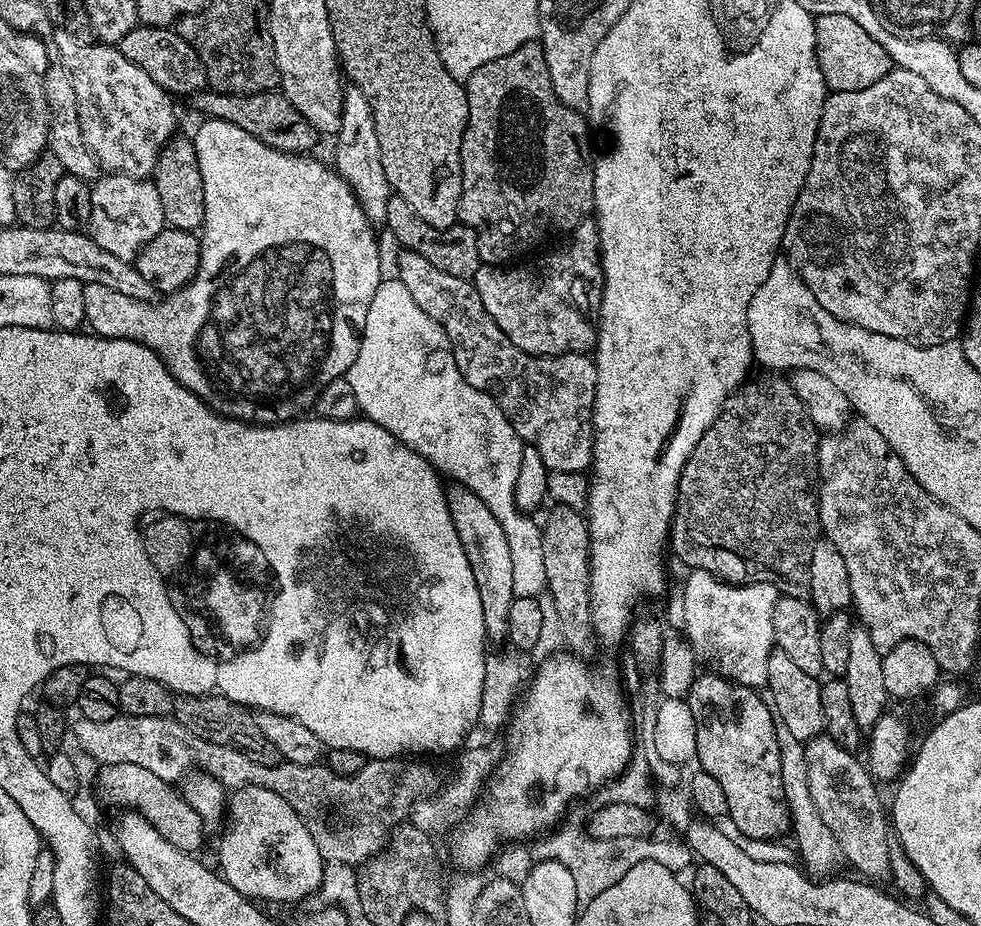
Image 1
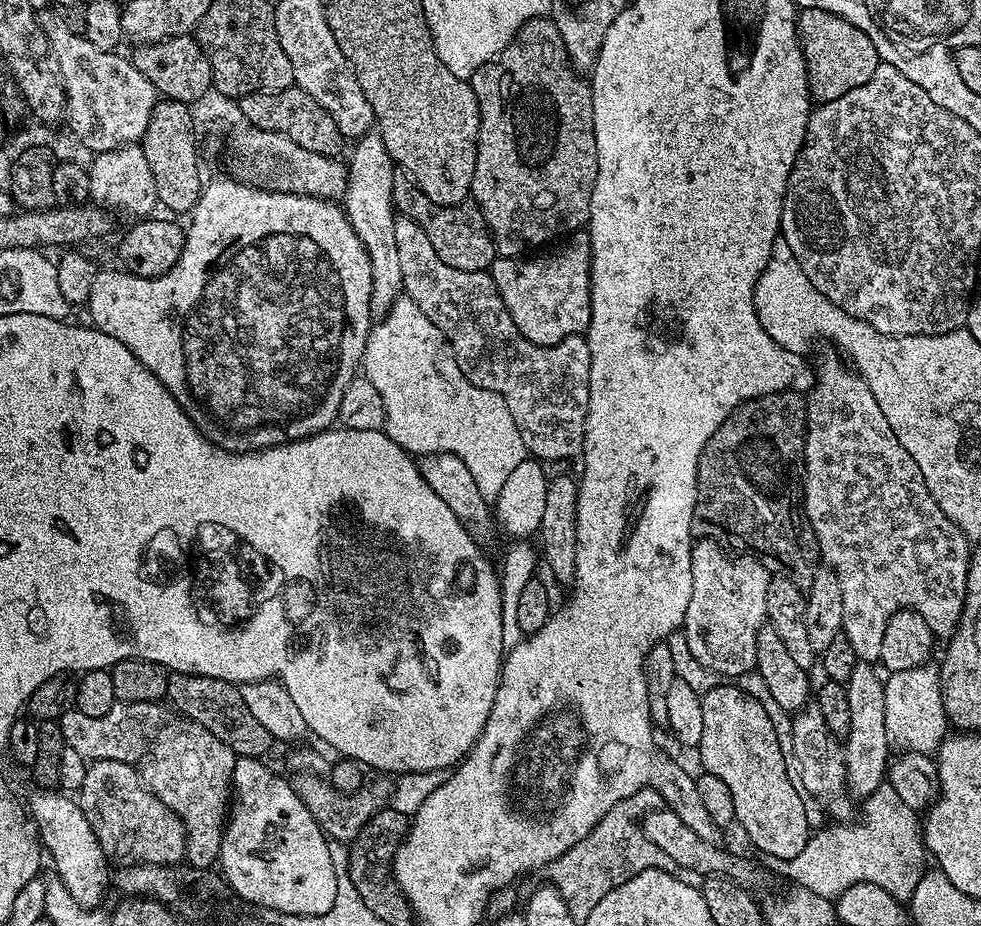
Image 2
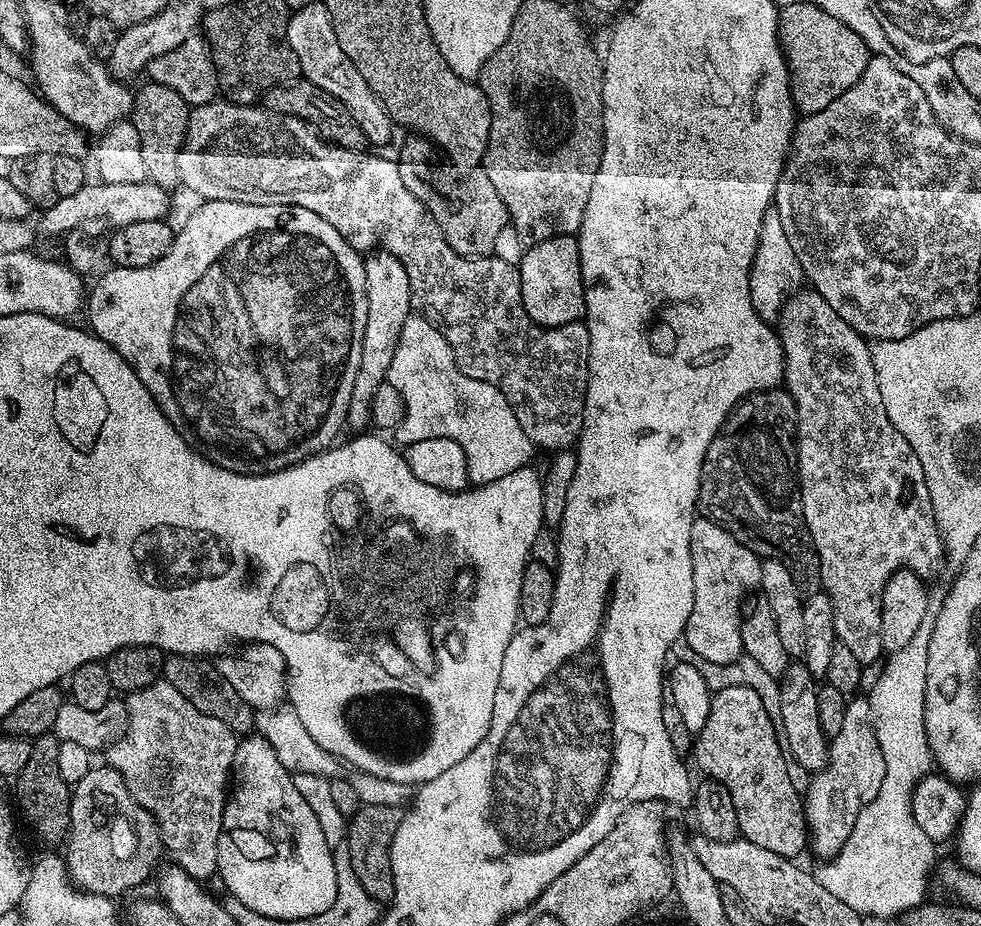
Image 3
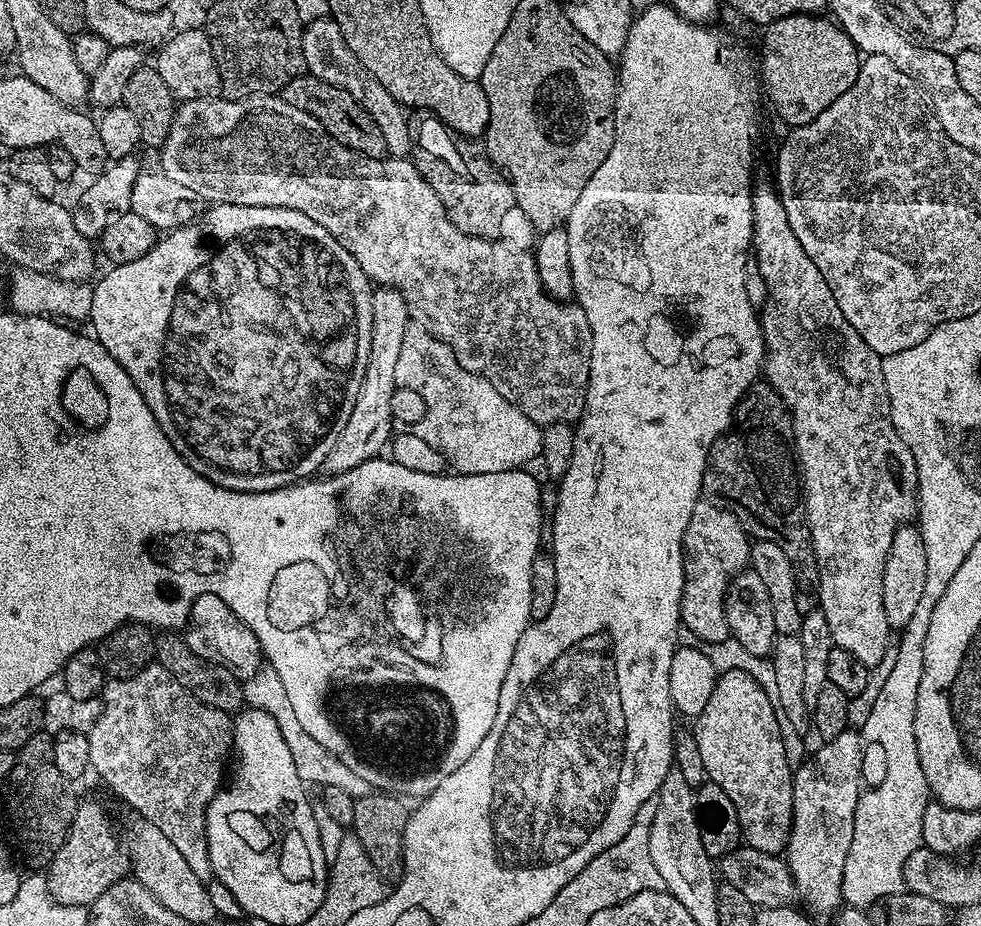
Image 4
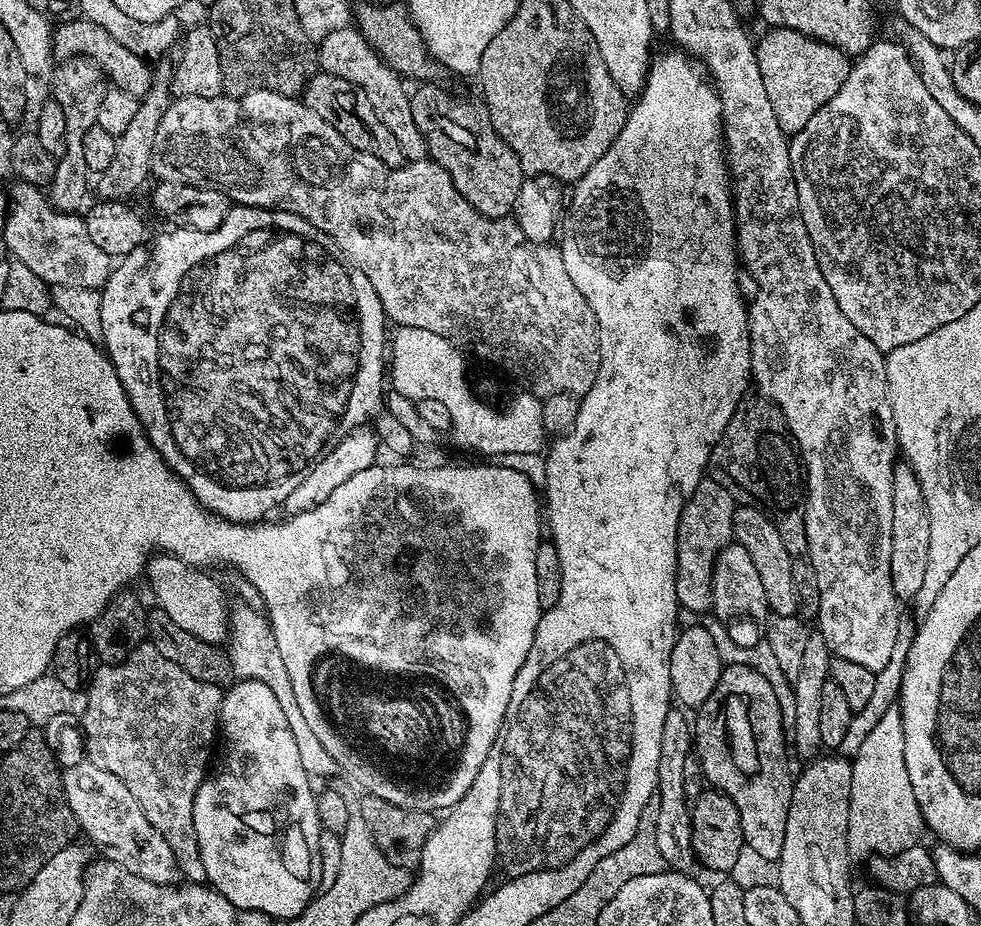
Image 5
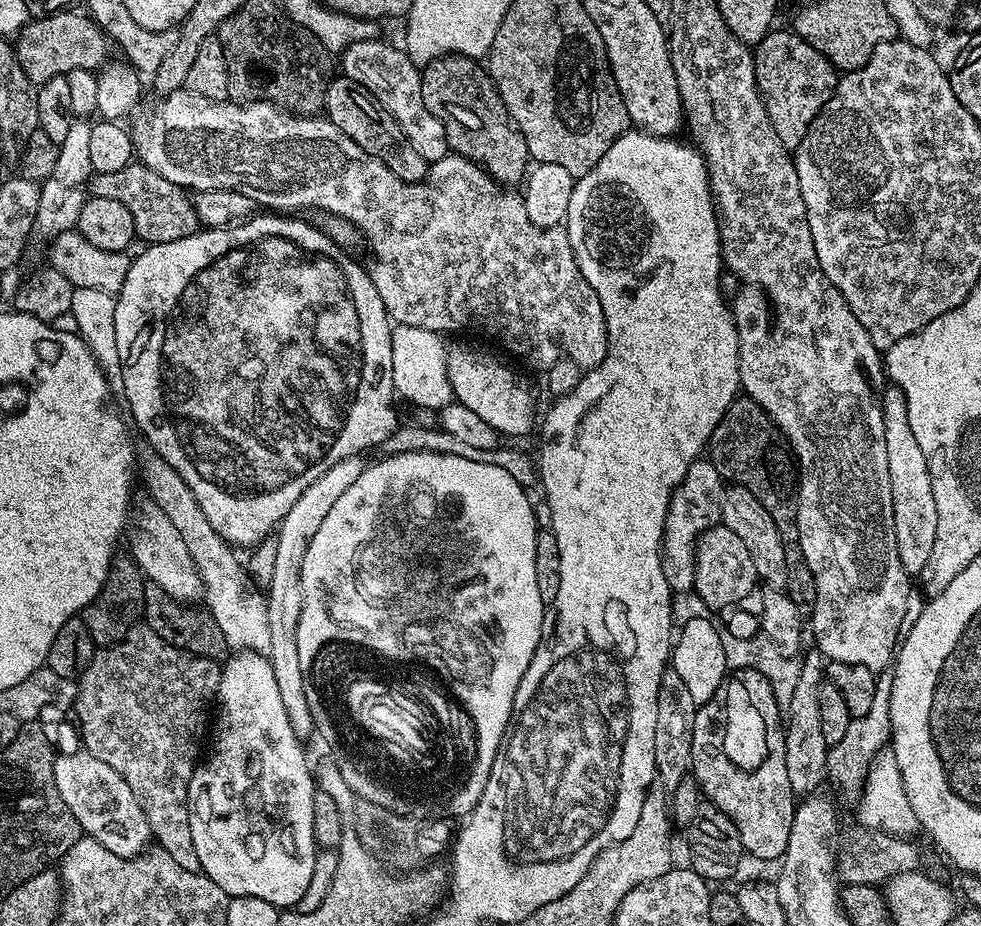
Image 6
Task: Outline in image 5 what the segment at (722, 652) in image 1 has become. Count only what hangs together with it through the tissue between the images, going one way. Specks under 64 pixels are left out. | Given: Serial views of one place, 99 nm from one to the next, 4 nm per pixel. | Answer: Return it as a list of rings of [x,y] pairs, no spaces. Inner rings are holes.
[[[705,478],[700,481],[694,494],[690,494],[690,498],[684,503],[676,535],[676,602],[683,611],[685,608],[688,612],[704,612],[712,608],[712,567],[716,561],[716,555],[733,539],[734,503],[732,504],[732,500],[734,500],[733,493],[727,488],[710,478]]]

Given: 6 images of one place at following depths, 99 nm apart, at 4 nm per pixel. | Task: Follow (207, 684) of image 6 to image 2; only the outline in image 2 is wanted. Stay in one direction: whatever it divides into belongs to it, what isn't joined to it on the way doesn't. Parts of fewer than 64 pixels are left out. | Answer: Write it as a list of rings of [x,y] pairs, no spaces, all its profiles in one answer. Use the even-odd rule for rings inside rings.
[[[184,722],[181,728],[167,732],[151,745],[150,755],[143,761],[144,783],[184,823],[187,863],[191,867],[208,870],[220,859],[237,755],[230,746],[226,746],[226,742],[216,738],[201,724]]]

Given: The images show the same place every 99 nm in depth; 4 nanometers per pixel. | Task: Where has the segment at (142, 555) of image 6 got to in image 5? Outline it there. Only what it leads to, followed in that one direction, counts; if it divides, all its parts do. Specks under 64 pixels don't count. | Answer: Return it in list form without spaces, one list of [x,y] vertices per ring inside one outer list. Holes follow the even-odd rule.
[[[156,554],[146,565],[146,580],[156,595],[155,603],[186,634],[194,634],[207,644],[223,645],[228,640],[228,613],[230,606],[224,602],[224,592],[218,581],[203,569],[187,564],[177,556]]]

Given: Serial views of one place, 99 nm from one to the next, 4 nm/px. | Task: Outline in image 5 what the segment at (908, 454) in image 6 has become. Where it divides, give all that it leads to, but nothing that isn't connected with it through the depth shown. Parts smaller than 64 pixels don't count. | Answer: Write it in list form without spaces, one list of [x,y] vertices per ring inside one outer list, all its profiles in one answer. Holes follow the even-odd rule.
[[[907,462],[894,466],[894,522],[890,538],[890,578],[894,594],[904,602],[911,601],[922,586],[926,575],[926,562],[930,558],[930,518],[924,501],[924,491],[916,472]]]

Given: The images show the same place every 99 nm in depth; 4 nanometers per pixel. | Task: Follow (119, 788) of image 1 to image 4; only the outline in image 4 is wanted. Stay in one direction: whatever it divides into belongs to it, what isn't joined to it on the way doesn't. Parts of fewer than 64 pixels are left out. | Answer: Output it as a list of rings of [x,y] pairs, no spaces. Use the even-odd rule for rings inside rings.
[[[81,799],[76,805],[76,813],[66,842],[62,842],[58,854],[54,854],[51,864],[46,869],[50,894],[60,904],[88,908],[98,898],[102,898],[102,894],[106,894],[106,890],[110,890],[114,882],[125,879],[129,868],[129,858],[122,847],[121,837],[119,835],[116,837],[116,828],[112,825],[107,810],[96,800]]]

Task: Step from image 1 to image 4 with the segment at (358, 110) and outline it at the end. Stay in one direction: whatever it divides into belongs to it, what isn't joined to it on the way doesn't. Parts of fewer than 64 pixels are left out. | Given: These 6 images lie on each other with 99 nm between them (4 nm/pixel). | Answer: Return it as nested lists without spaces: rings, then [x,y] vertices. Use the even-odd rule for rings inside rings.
[[[377,287],[372,293],[372,325],[370,326],[370,354],[366,358],[366,374],[362,374],[362,386],[358,386],[358,398],[354,398],[354,410],[338,442],[334,442],[330,454],[326,454],[323,471],[336,476],[346,470],[354,470],[367,460],[377,459],[380,452],[389,447],[394,435],[394,419],[391,412],[391,398],[398,387],[394,378],[394,366],[398,366],[398,357],[402,351],[402,338],[410,326],[408,307],[397,288]]]

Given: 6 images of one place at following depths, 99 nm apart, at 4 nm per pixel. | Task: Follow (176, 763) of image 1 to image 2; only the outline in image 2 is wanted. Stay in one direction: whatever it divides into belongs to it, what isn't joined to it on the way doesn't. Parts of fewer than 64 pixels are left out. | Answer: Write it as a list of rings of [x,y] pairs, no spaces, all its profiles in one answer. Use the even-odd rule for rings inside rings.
[[[117,702],[107,714],[102,714],[102,718],[90,718],[87,714],[73,710],[62,714],[58,723],[65,745],[78,750],[78,754],[82,754],[84,760],[89,762],[113,760],[135,765],[145,759],[154,737],[165,727],[165,725],[163,726],[164,712],[160,707],[159,703],[130,702],[122,704]],[[309,773],[293,775],[290,783],[329,841],[350,842],[360,833],[362,826],[366,826],[366,822],[370,822],[370,818],[374,818],[374,814],[389,807],[390,801],[393,799],[393,785],[387,779],[376,779],[380,780],[374,781],[373,784],[372,781],[365,783],[364,787],[358,789],[354,794],[341,794],[338,790],[334,790],[334,786],[329,784],[325,777]]]

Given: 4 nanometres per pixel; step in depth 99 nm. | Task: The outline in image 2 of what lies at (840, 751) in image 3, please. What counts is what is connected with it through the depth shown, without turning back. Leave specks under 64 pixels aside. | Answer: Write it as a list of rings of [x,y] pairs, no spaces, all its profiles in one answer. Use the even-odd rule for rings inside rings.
[[[857,662],[846,683],[846,699],[850,702],[850,734],[843,737],[842,743],[848,791],[856,798],[867,798],[873,792],[881,791],[890,768],[890,741],[886,734],[886,694],[884,680],[876,670],[871,664]]]

